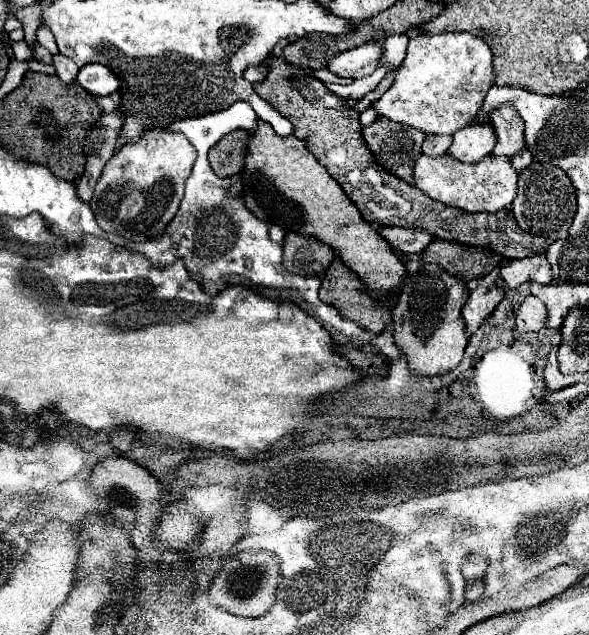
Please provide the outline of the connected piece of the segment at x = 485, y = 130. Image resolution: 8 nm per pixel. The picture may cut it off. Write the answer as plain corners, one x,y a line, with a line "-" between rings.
473,123
465,129
453,133
453,145
449,147
449,155
465,163
477,163
481,157
493,151
497,137
493,137
491,123

